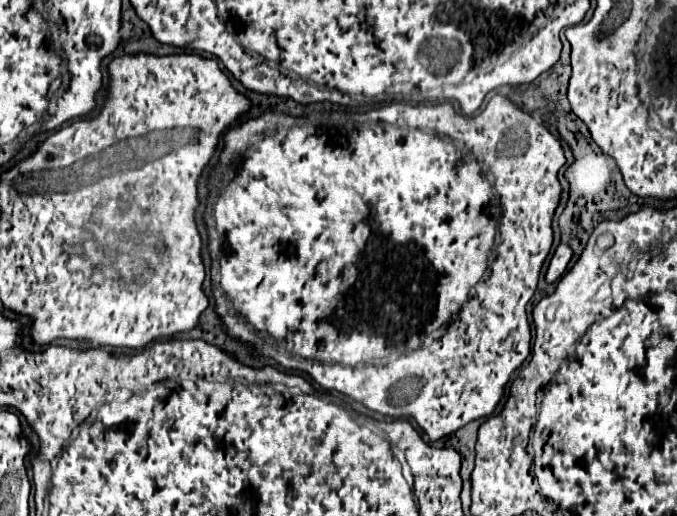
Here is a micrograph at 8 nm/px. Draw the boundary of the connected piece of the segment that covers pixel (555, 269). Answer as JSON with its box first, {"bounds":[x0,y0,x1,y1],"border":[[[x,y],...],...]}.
{"bounds":[546,244,572,282],"border":[[[560,244],[554,252],[554,256],[550,258],[548,262],[548,270],[546,270],[546,282],[552,282],[552,280],[558,280],[564,272],[566,272],[566,266],[572,258],[572,250],[568,244]]]}

